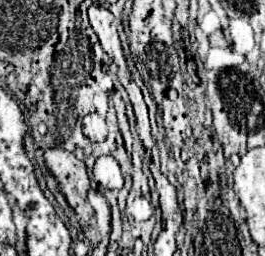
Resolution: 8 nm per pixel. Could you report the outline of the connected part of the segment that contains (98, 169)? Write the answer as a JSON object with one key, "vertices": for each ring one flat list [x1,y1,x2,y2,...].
{"vertices":[[101,155,93,165,93,177,99,185,107,189,121,189,123,187,123,175,119,169,119,163,111,155]]}

